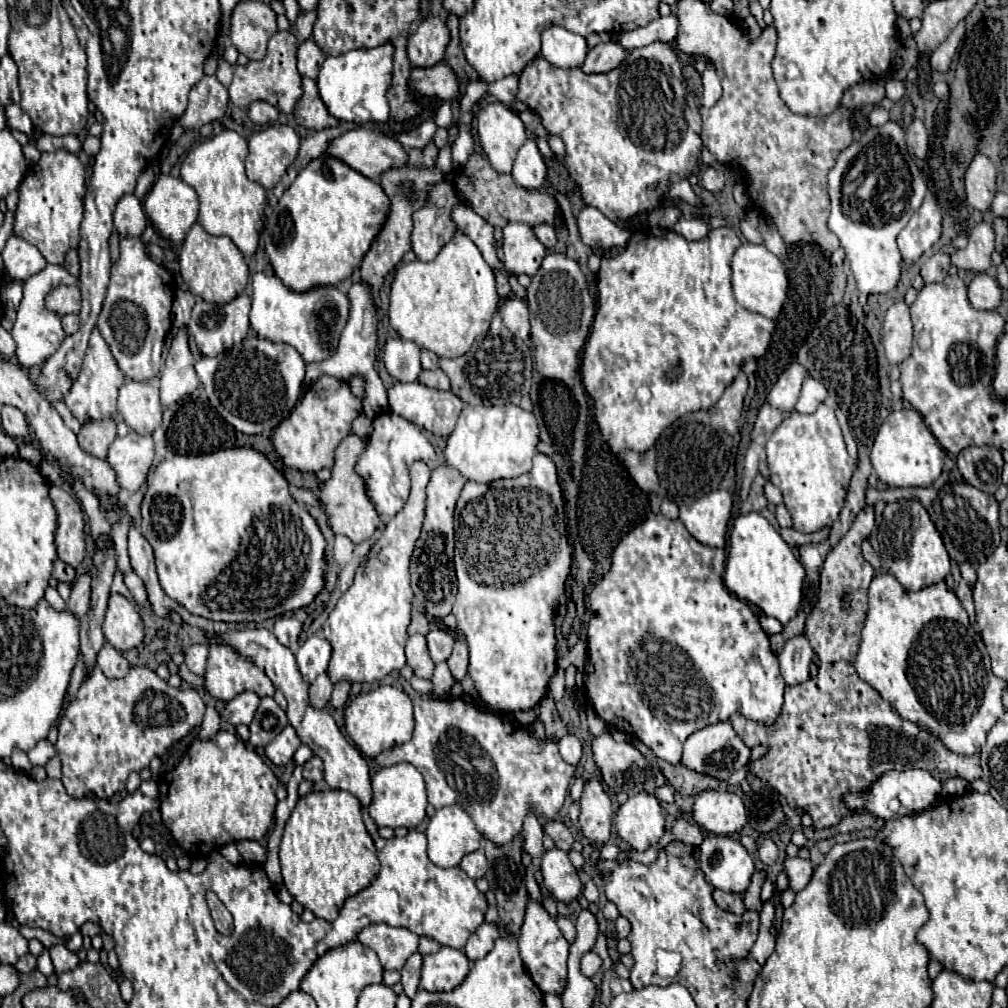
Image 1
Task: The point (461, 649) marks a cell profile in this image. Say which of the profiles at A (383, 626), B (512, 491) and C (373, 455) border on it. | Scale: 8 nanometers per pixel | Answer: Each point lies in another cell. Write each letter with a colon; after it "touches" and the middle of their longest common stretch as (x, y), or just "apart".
A: apart
B: touches (468, 653)
C: apart

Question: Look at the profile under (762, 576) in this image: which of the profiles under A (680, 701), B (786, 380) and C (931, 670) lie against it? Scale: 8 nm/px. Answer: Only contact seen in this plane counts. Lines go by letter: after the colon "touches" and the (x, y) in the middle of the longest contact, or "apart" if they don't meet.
A: touches (729, 589)
B: apart
C: apart

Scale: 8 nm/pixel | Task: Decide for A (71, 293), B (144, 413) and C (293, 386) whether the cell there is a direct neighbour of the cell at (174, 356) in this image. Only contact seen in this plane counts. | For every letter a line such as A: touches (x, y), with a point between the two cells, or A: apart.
A: apart
B: touches (158, 395)
C: touches (197, 374)

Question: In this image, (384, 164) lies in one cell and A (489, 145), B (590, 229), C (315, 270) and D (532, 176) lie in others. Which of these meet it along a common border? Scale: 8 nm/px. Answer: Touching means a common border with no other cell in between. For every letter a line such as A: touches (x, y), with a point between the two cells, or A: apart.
A: apart
B: apart
C: touches (351, 167)
D: apart

